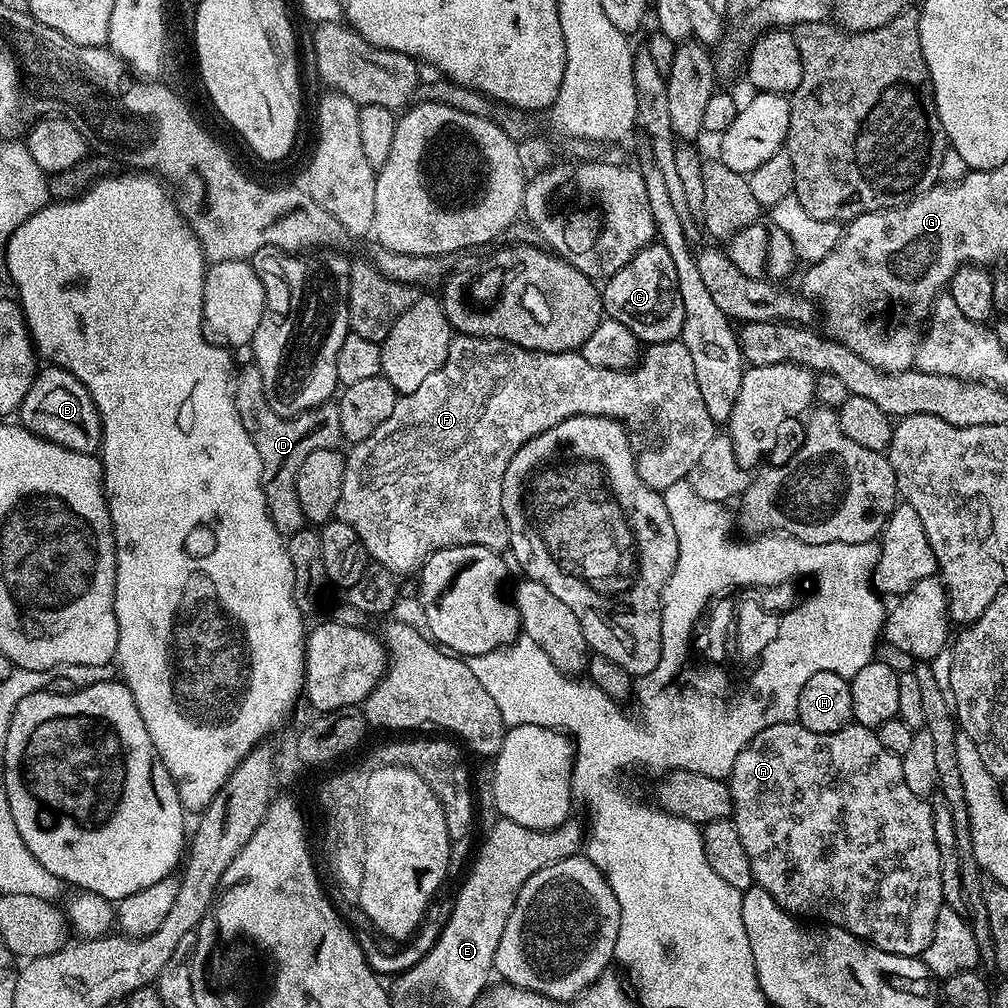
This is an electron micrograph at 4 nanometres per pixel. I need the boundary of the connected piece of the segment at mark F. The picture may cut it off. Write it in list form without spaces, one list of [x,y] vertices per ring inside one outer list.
[[[453,335],[450,342],[450,350],[446,354],[446,362],[418,390],[401,395],[397,399],[390,418],[370,434],[362,442],[351,445],[346,456],[345,476],[342,482],[341,497],[338,499],[335,511],[335,519],[354,526],[354,534],[362,542],[369,557],[375,563],[389,568],[392,572],[403,574],[403,572],[415,573],[421,567],[423,561],[427,560],[433,552],[449,548],[450,546],[486,546],[487,548],[503,549],[506,544],[506,525],[502,514],[502,482],[506,474],[506,466],[510,466],[510,458],[530,438],[558,426],[571,416],[608,416],[611,420],[617,420],[623,425],[624,431],[628,433],[628,441],[632,443],[632,450],[636,459],[636,472],[646,482],[646,486],[663,490],[674,486],[674,482],[685,479],[692,467],[702,458],[706,446],[710,446],[712,439],[718,434],[718,424],[710,418],[706,412],[706,406],[699,396],[698,381],[694,374],[694,365],[687,353],[686,346],[677,338],[665,344],[650,344],[643,349],[642,359],[631,370],[620,371],[618,369],[602,369],[592,366],[586,362],[579,351],[574,352],[535,352],[529,348],[523,348],[509,340],[499,340],[489,336],[461,336]]]

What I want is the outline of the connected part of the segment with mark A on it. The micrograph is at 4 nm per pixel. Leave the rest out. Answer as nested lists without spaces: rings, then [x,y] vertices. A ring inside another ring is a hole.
[[[798,722],[777,723],[769,728],[761,728],[759,734],[754,736],[741,752],[737,752],[736,761],[730,770],[730,787],[732,790],[730,819],[738,830],[738,838],[742,838],[742,850],[746,850],[746,858],[750,858],[753,881],[762,886],[762,890],[769,892],[780,908],[791,912],[797,918],[817,916],[820,919],[817,921],[844,928],[850,934],[890,954],[919,957],[926,950],[926,946],[930,946],[930,938],[934,934],[934,918],[938,918],[938,910],[945,907],[940,855],[934,842],[932,805],[925,797],[914,794],[910,786],[906,786],[906,778],[902,778],[900,757],[890,754],[890,750],[886,750],[886,746],[878,742],[873,729],[864,728],[855,722],[830,734],[811,732]]]

